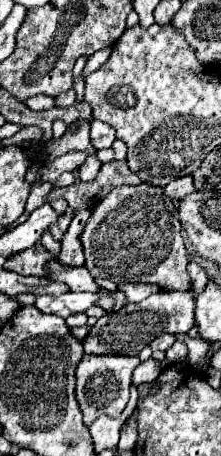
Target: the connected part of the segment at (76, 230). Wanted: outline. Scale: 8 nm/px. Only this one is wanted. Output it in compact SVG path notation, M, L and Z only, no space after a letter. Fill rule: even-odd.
M80 211L74 215L66 235L62 237L62 249L58 253L58 259L62 265L80 267L84 263L84 251L80 251L80 227L84 227L84 219L88 219L88 211Z

